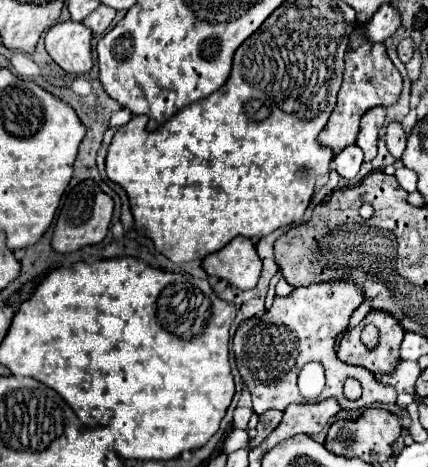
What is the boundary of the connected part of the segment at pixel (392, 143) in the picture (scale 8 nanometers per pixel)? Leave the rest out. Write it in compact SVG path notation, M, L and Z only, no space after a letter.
M390 121L386 127L386 147L394 153L396 159L402 157L402 151L406 147L406 133L398 121Z

